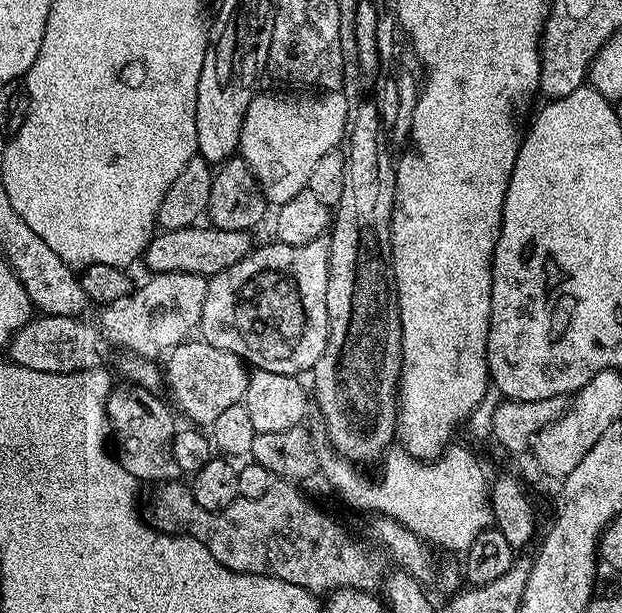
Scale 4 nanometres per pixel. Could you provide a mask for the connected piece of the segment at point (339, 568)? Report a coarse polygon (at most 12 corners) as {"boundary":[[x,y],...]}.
{"boundary":[[183,481],[153,523],[226,568],[317,596],[375,591],[376,562],[299,485],[198,508]]}

